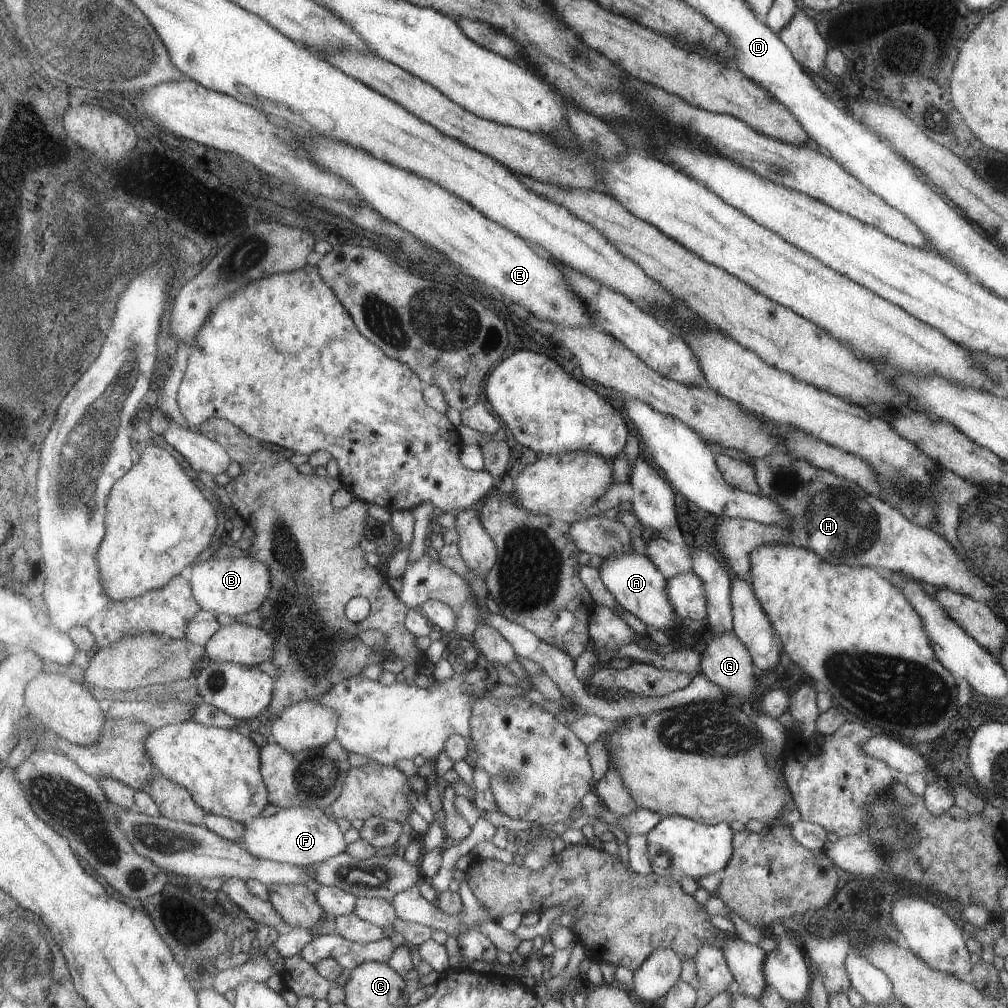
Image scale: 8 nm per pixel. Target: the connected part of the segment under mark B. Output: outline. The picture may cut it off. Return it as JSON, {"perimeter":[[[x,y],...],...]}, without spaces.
{"perimeter":[[[253,556],[213,559],[192,566],[190,578],[192,591],[206,611],[227,615],[231,618],[259,610],[272,589],[270,566]]]}

